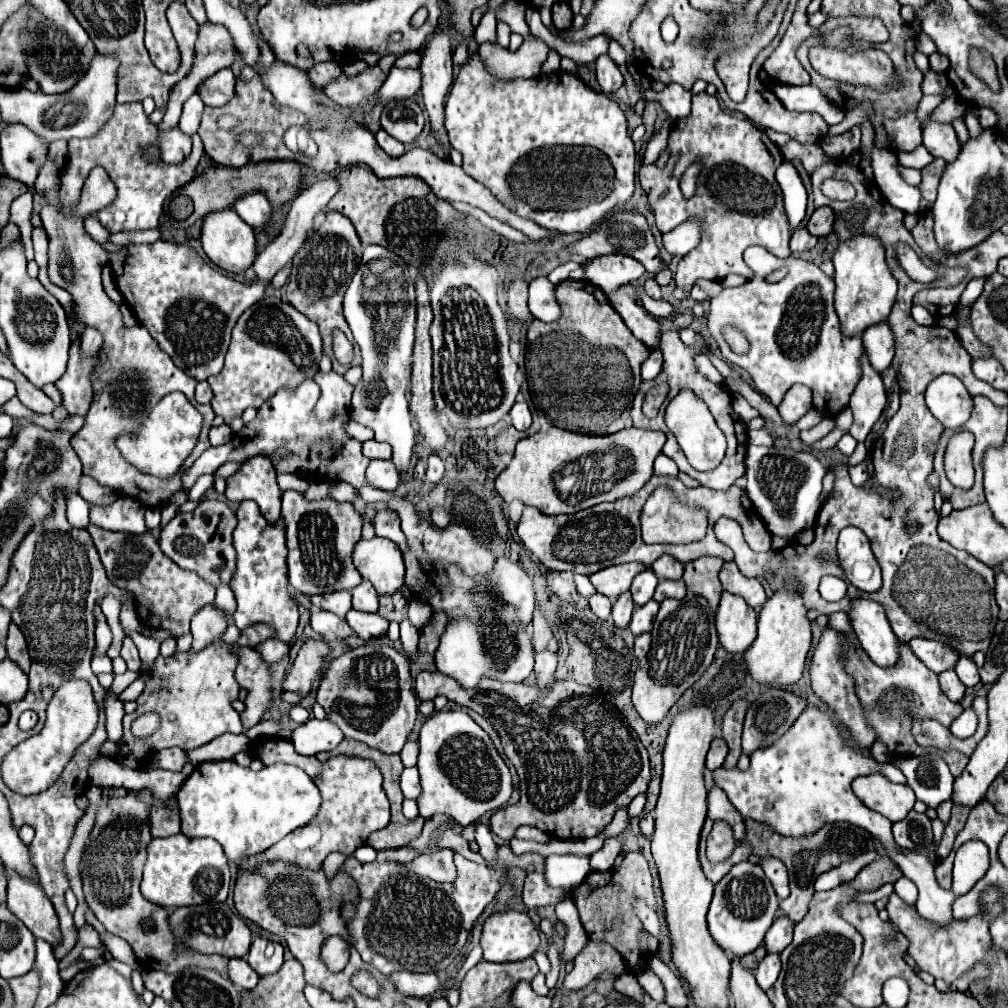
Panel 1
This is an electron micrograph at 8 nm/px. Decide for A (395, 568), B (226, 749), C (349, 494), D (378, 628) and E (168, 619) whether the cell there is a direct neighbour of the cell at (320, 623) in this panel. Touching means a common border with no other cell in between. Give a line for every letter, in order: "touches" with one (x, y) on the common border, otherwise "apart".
A: apart
B: apart
C: apart
D: touches (349, 625)
E: apart

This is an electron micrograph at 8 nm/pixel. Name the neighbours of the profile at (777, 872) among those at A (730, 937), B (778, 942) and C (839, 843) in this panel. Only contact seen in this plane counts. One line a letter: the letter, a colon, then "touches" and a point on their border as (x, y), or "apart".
A: touches (769, 882)
B: apart
C: touches (786, 871)

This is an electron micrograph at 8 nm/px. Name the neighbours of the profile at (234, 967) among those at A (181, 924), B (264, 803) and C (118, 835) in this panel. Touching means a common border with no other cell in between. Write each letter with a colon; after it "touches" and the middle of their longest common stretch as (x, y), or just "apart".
A: touches (237, 957)
B: apart
C: touches (227, 968)

